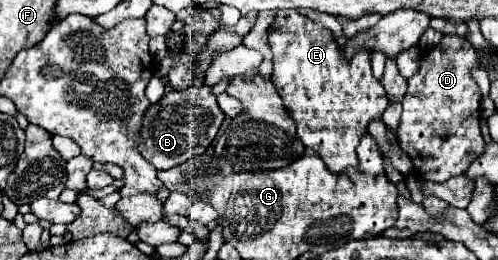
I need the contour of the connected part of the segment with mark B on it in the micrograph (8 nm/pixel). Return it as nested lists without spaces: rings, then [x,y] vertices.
[[[192,85],[178,91],[168,91],[158,105],[150,105],[148,113],[144,115],[144,129],[138,137],[138,149],[142,157],[156,169],[172,169],[196,155],[202,155],[214,141],[222,121],[224,113],[220,111],[208,85]]]

